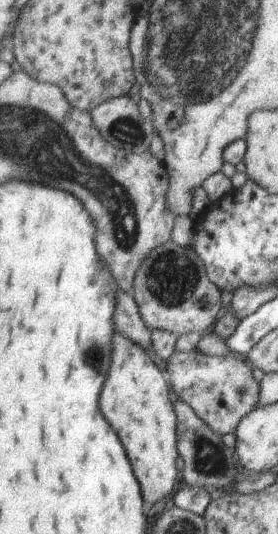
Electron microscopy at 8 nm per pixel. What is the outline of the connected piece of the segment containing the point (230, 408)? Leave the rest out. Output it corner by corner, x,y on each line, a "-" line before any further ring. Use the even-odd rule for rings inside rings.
198,349
187,353
176,352
168,364
176,398
190,403
197,415
219,435
236,435
242,419
258,408
261,381
254,378
253,368
247,357
233,353
228,356
209,356

